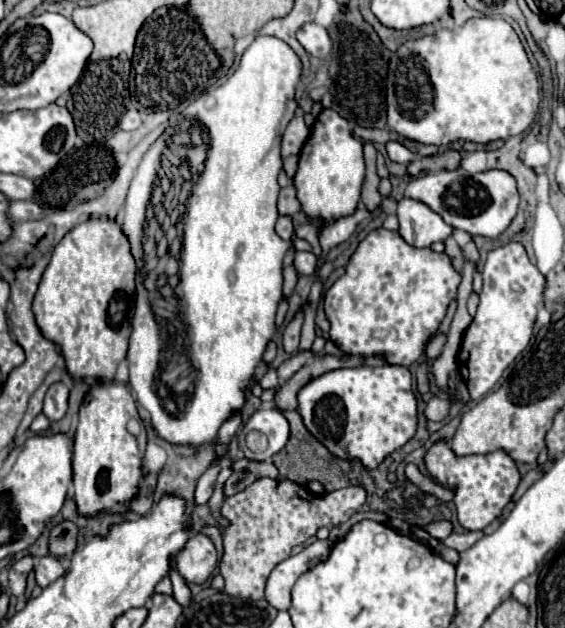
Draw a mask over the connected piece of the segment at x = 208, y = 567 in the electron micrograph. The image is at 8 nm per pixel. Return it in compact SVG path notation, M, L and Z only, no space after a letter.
M197 533L177 555L177 571L187 583L205 583L217 567L217 551L211 539Z

